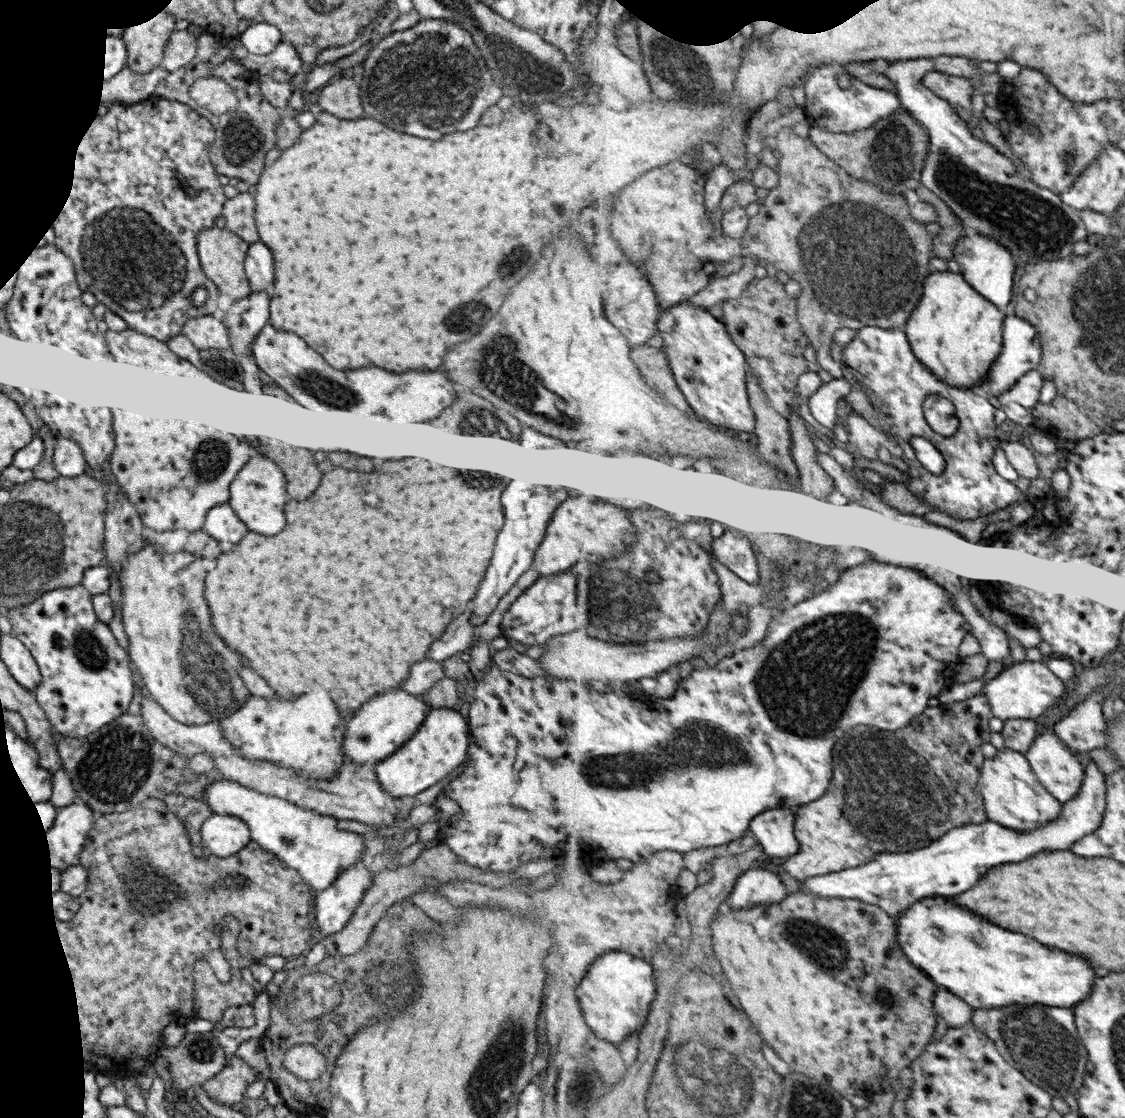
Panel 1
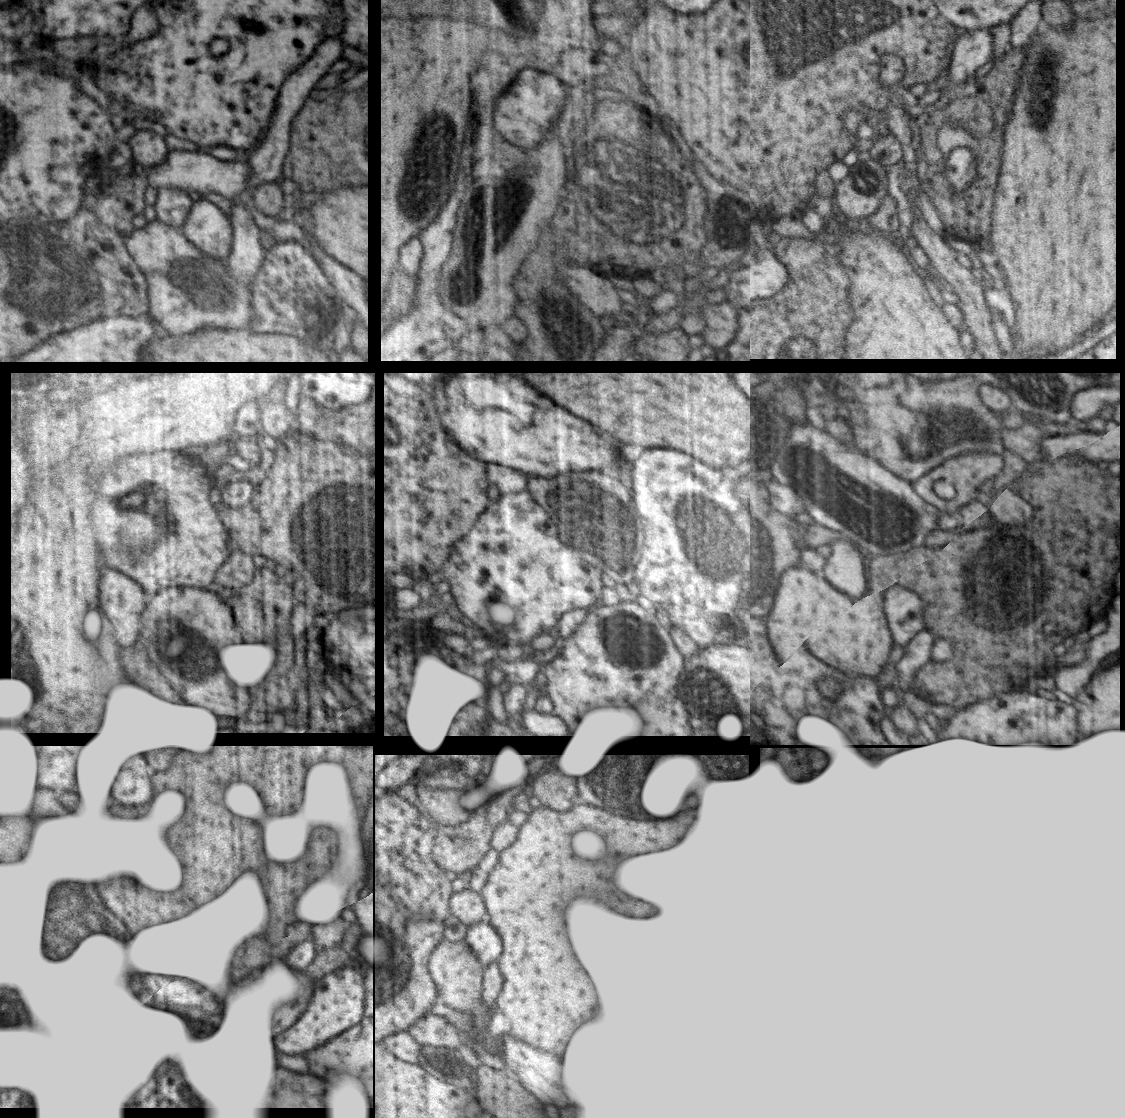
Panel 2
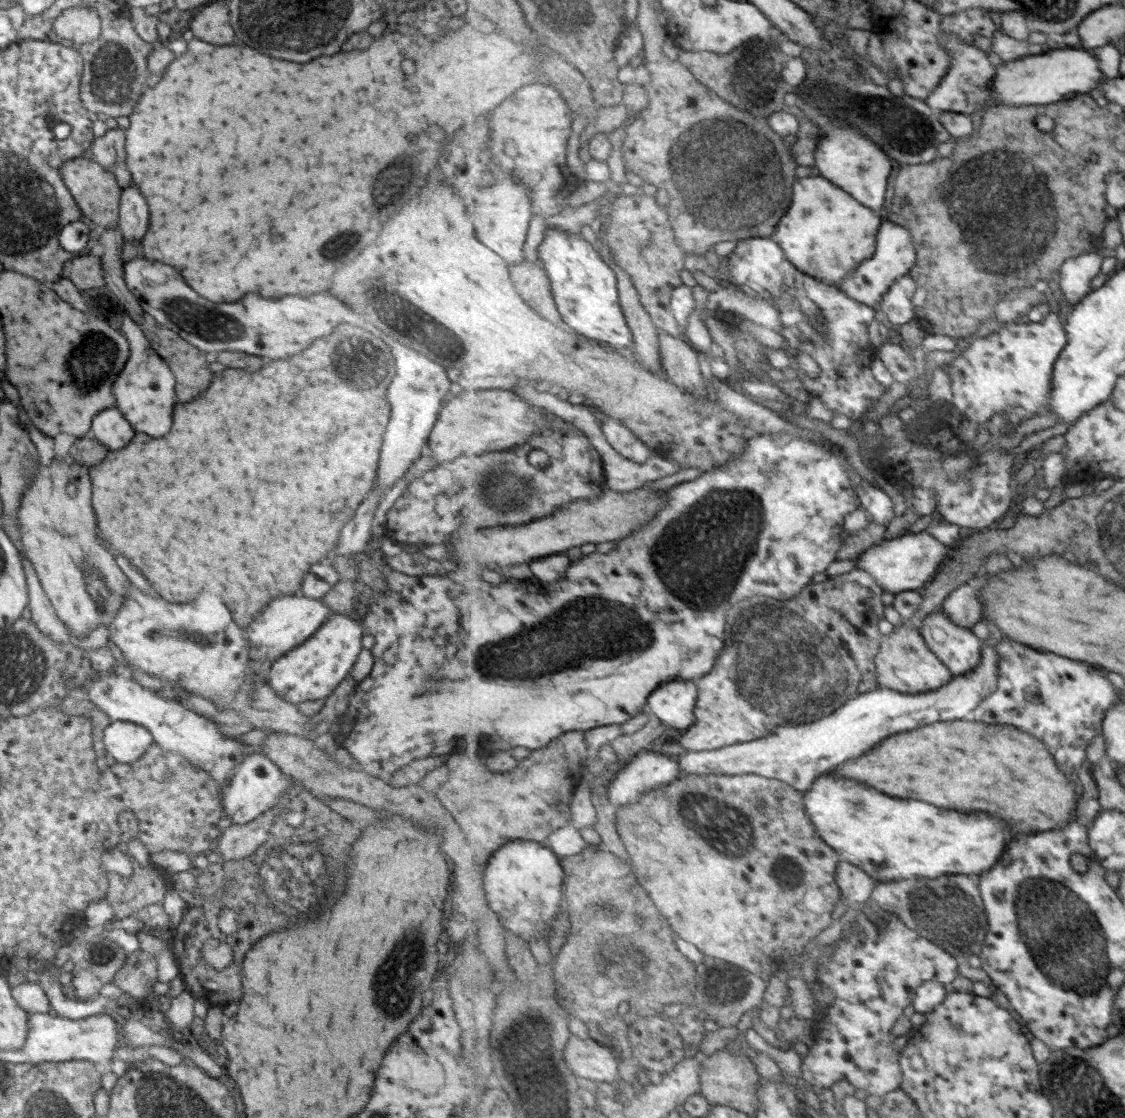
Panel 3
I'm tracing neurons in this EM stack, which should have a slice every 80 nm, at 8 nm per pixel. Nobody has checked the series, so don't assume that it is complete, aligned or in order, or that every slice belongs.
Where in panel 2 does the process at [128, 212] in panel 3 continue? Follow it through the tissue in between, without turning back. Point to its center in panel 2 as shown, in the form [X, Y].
[487, 943]

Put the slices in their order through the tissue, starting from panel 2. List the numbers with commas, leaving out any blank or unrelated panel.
2, 1, 3

